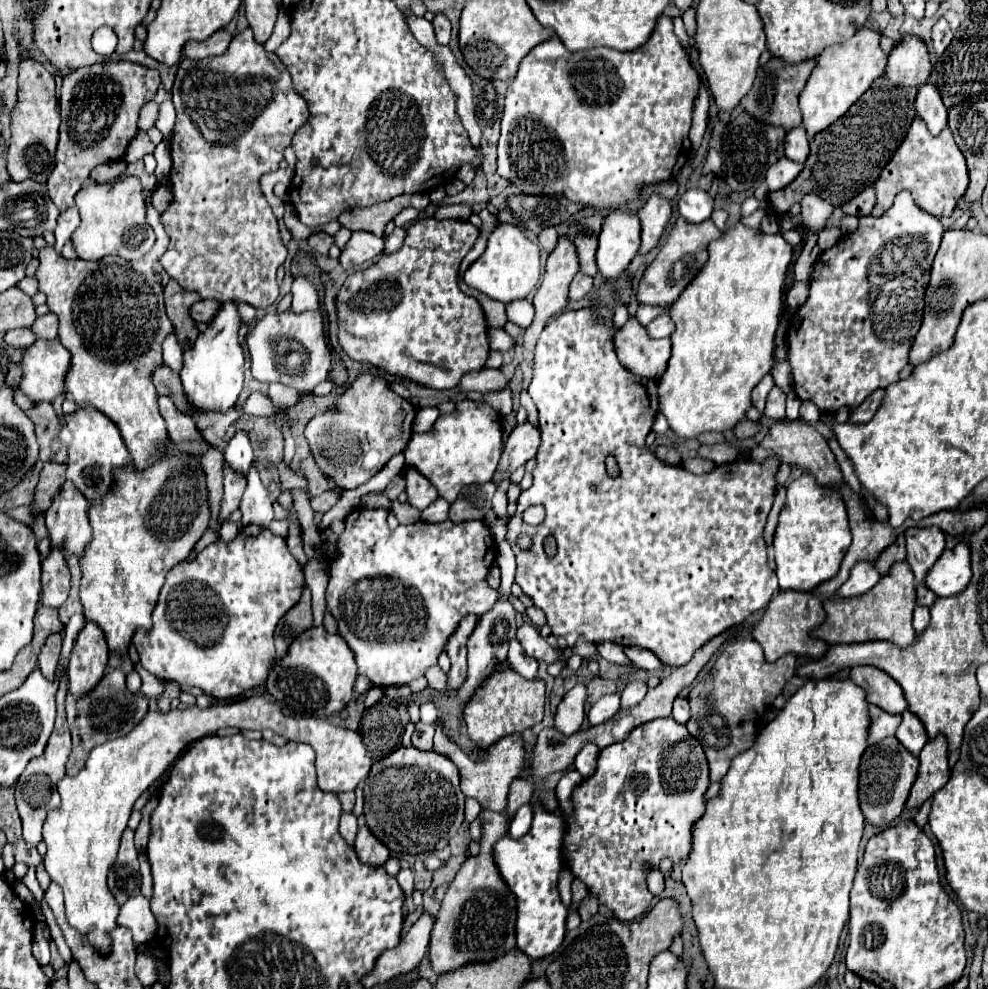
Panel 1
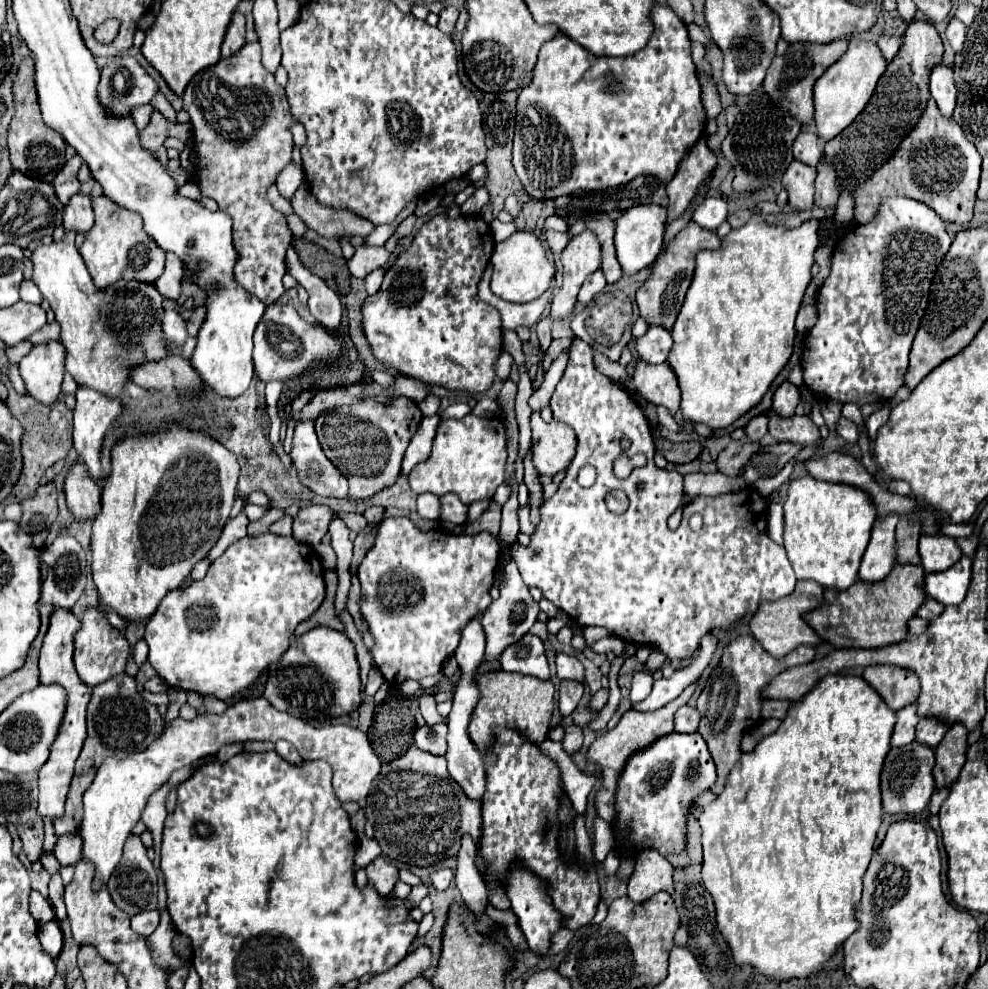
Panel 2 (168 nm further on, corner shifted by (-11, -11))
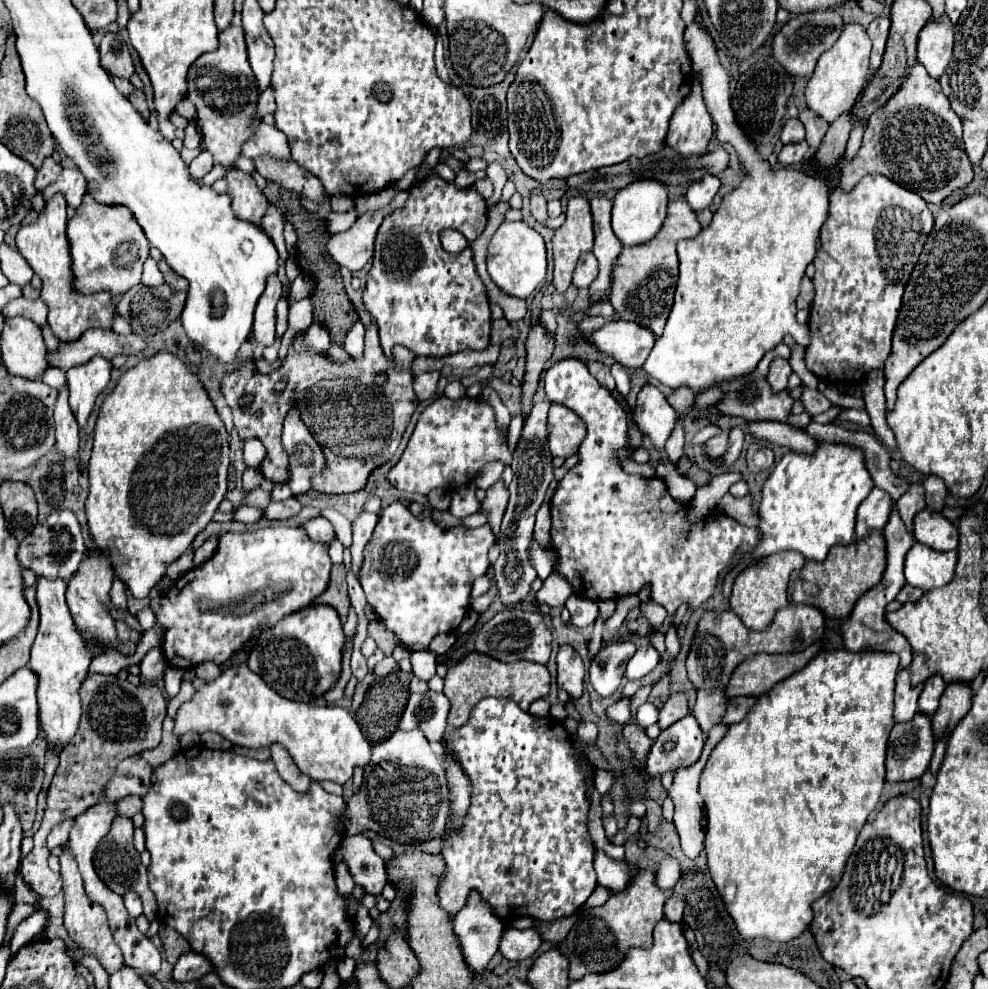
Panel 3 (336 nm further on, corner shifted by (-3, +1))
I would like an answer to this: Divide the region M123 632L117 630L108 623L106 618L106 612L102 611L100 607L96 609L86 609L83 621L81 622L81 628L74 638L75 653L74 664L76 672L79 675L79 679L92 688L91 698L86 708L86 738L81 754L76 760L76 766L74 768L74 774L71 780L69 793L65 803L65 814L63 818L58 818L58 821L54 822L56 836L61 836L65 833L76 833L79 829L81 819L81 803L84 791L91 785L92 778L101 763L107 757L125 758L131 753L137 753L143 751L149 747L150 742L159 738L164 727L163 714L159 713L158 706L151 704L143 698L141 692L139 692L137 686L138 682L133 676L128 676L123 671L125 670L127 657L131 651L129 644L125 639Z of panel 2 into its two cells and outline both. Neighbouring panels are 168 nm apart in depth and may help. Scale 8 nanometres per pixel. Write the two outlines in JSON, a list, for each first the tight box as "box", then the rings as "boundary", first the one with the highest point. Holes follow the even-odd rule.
[{"box":[74,607,131,689],"boundary":[[[100,607],[86,609],[81,628],[74,638],[74,664],[79,679],[93,689],[94,686],[99,686],[118,674],[123,674],[127,657],[131,653],[125,638],[123,632],[108,623],[106,612],[102,611]]]},{"box":[54,674,164,836],"boundary":[[[118,674],[99,686],[94,686],[86,708],[86,738],[81,754],[76,760],[74,774],[65,803],[65,814],[54,822],[56,836],[76,833],[81,819],[81,803],[84,791],[107,757],[125,758],[131,753],[143,751],[150,742],[159,738],[164,727],[163,714],[158,706],[151,704],[139,692],[138,682],[133,676]]]}]

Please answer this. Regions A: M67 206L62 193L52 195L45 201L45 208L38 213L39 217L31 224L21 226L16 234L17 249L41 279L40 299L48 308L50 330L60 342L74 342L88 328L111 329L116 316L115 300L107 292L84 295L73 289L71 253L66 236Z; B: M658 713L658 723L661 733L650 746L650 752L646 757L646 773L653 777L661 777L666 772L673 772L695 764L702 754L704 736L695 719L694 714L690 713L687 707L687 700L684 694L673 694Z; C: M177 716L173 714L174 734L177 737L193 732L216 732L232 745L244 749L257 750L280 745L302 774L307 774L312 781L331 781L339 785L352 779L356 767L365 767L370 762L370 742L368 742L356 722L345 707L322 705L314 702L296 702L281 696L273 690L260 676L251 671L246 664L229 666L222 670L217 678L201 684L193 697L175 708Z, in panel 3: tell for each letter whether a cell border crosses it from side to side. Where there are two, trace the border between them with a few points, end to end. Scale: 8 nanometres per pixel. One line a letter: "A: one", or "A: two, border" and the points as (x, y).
A: one
B: two, border (689, 713), (675, 721), (661, 730)
C: one

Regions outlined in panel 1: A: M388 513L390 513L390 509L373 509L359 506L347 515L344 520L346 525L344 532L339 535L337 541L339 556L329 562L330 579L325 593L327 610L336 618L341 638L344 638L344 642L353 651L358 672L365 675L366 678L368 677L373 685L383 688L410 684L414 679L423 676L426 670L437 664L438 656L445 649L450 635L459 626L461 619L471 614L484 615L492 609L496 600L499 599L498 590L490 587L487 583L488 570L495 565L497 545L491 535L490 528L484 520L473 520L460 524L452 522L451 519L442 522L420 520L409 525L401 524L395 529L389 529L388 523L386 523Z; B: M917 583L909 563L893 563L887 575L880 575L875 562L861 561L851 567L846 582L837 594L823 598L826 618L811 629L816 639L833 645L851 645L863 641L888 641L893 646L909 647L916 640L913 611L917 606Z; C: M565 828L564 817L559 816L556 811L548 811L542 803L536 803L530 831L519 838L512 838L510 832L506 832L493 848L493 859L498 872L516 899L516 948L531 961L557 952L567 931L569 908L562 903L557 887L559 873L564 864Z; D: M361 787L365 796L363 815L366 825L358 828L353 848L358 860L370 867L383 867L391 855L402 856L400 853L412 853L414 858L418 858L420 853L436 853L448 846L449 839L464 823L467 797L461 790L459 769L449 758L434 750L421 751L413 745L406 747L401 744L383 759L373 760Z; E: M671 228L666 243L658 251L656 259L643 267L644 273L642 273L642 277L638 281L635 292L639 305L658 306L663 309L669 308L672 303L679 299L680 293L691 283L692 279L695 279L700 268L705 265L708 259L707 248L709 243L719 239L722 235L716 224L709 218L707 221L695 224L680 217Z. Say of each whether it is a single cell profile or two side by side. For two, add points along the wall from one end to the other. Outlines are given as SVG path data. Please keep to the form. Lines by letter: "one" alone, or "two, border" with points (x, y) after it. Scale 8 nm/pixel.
A: one
B: two, border (883, 575), (870, 589), (856, 597), (841, 597), (836, 594)
C: one
D: two, border (364, 826), (379, 840), (392, 854)
E: one

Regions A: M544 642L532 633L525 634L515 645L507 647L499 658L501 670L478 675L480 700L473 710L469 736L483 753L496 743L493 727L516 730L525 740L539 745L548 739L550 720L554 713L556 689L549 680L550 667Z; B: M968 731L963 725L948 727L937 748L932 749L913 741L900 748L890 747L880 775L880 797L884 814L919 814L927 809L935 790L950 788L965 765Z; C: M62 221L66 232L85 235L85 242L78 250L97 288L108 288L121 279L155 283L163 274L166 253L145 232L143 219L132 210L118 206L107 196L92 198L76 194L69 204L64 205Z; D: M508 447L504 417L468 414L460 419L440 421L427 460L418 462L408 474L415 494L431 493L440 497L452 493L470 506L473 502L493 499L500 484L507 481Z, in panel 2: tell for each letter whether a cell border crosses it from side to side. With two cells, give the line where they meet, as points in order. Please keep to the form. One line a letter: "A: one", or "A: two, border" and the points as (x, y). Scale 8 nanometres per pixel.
A: two, border (501, 669), (525, 675), (548, 680)
B: two, border (934, 749), (935, 763), (931, 774), (936, 789)
C: two, border (92, 198), (93, 225), (84, 234)
D: one

